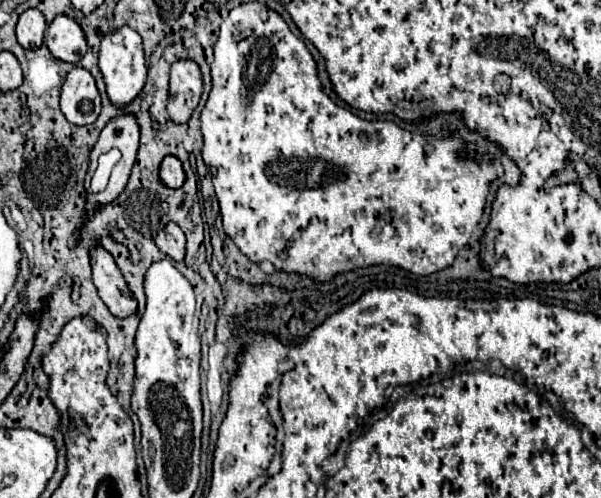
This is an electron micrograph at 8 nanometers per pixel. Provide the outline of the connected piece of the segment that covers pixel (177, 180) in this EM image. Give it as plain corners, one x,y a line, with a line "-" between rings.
168,155
164,157
162,165
160,165
160,179
166,187
172,187
172,189
178,189
184,185
186,181
186,175
184,175
184,169
182,169
182,163
180,159

